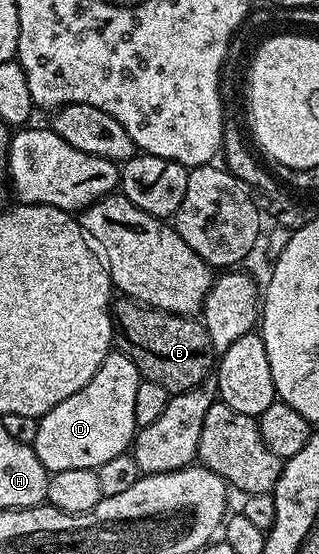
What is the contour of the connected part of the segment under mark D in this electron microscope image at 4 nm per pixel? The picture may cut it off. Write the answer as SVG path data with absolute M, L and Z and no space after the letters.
M121 352L107 354L93 380L81 392L73 392L69 400L61 400L57 408L39 419L34 447L43 467L49 472L65 472L69 468L98 470L101 464L113 460L113 456L128 453L137 433L133 403L140 381L129 356Z

